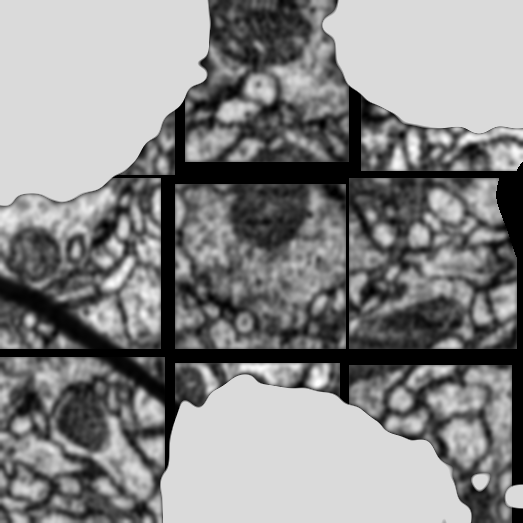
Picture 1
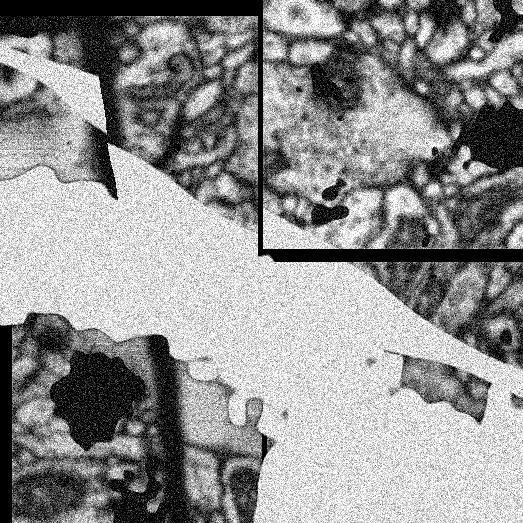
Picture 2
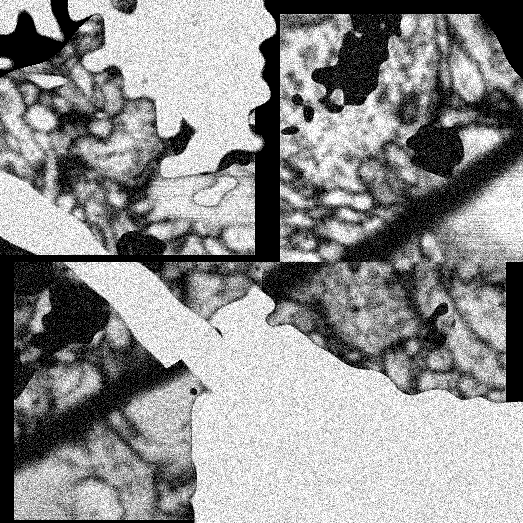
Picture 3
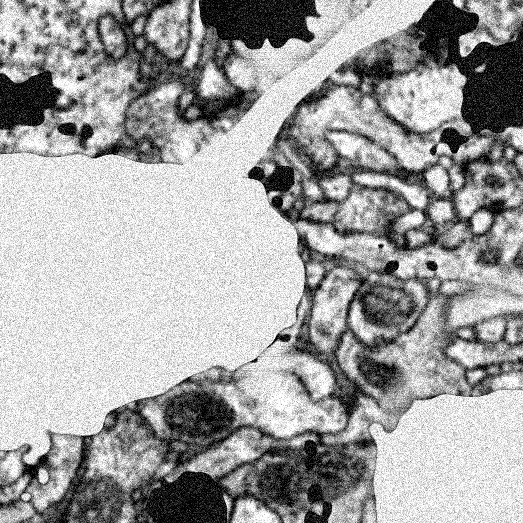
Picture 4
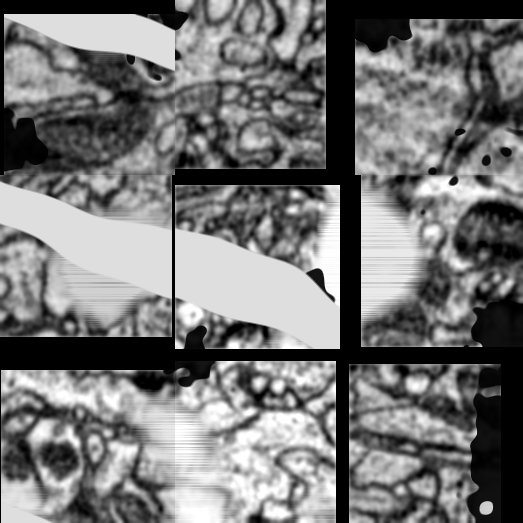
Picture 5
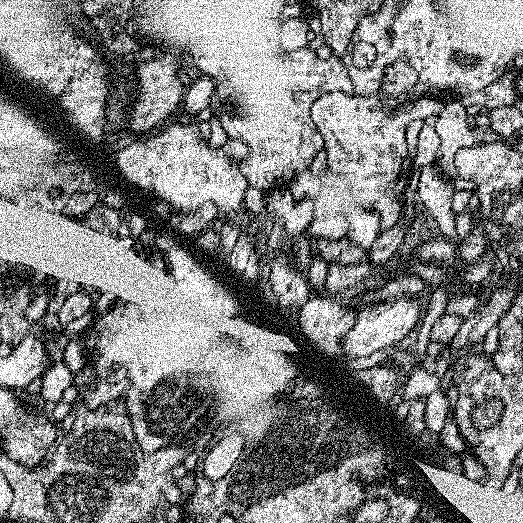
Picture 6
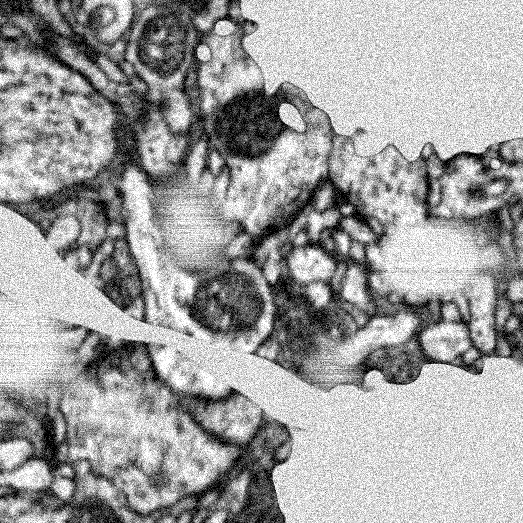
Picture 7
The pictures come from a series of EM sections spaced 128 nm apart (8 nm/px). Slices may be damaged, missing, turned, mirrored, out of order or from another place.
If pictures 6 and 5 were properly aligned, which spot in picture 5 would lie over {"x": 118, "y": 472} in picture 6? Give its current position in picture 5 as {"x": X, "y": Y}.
{"x": 428, "y": 299}

